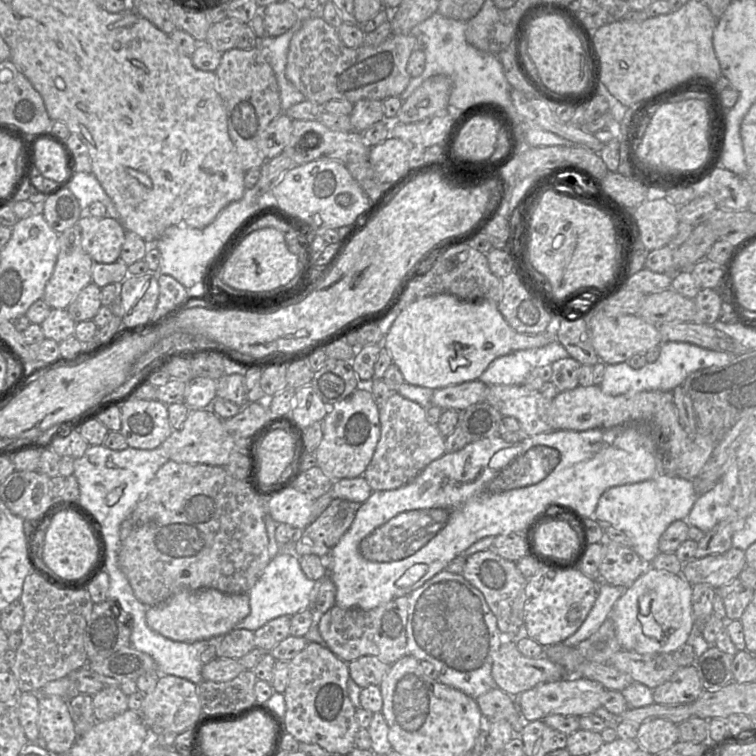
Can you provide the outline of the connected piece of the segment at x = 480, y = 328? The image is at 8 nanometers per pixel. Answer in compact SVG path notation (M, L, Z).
M435 294L418 299L400 311L383 338L385 347L403 375L404 381L431 389L477 380L497 357L517 350L539 348L554 338L554 330L541 334L516 332L504 319L494 300L463 300L451 294Z

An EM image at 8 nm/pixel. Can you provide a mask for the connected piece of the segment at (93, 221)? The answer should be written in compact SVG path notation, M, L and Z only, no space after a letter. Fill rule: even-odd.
M83 213L77 225L82 247L95 263L119 260L126 230L114 214L95 217Z

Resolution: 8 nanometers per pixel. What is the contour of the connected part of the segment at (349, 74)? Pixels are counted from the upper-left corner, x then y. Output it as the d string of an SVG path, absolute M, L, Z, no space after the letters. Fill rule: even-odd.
M316 15L305 18L292 36L285 75L307 100L319 105L330 100L347 100L353 104L363 99L384 101L399 96L409 84L407 64L414 45L415 36L410 33L391 34L377 46L362 44L349 48L341 41L337 29Z

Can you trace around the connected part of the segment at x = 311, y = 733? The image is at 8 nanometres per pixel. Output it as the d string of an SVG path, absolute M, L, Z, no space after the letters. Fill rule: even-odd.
M309 642L289 663L290 677L283 693L286 731L300 743L317 744L331 755L349 755L361 726L348 694L348 664L316 642Z

